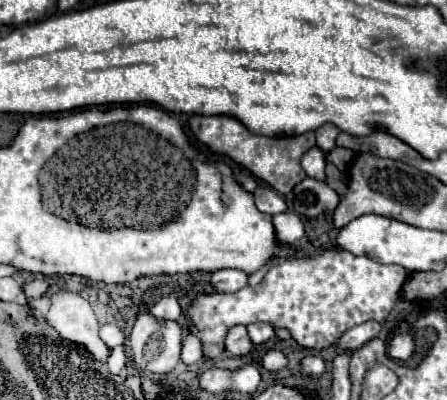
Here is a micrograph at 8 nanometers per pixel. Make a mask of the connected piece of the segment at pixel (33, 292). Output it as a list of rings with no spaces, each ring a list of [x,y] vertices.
[[[32,280],[28,284],[24,284],[24,296],[26,296],[26,302],[32,302],[40,296],[44,296],[48,290],[50,290],[50,284],[46,280]]]

